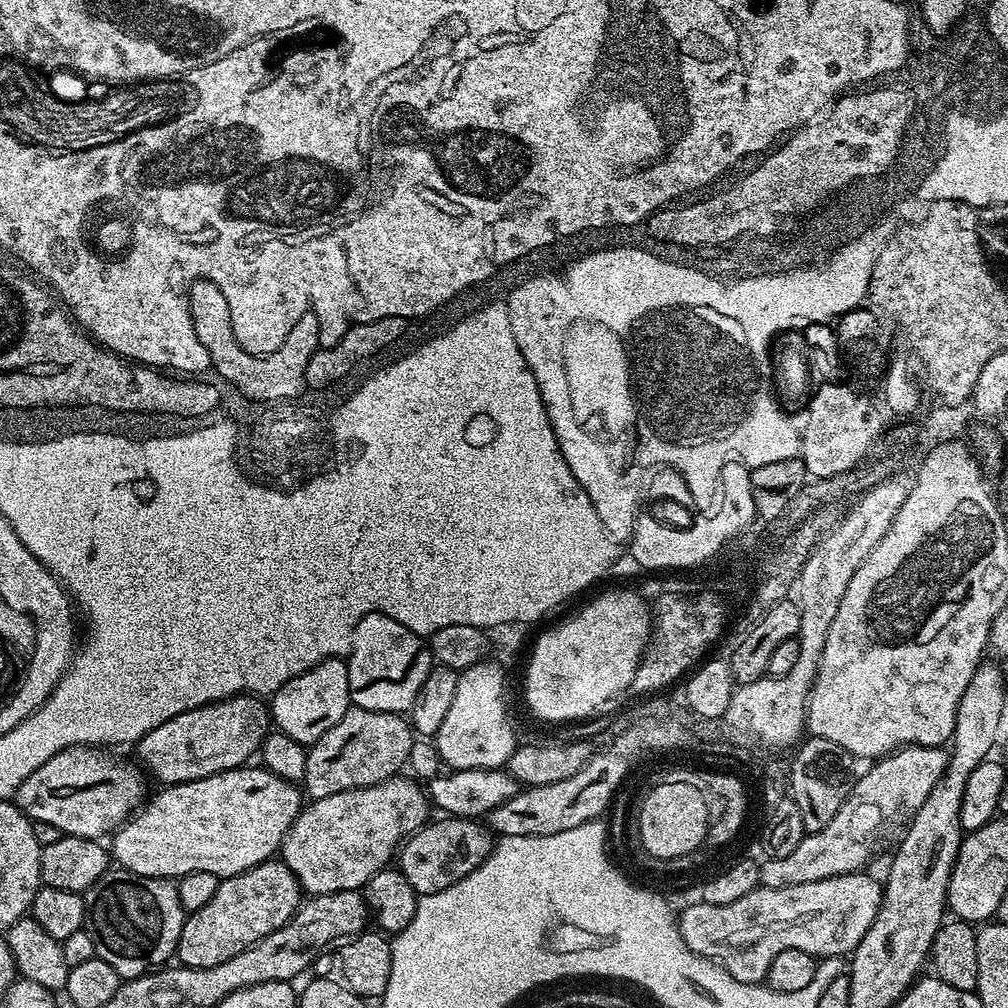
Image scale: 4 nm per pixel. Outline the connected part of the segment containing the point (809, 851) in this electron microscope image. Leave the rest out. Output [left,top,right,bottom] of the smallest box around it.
[760,798,883,888]

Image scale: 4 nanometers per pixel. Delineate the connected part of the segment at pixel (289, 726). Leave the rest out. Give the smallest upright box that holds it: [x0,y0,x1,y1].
[270,662,352,746]

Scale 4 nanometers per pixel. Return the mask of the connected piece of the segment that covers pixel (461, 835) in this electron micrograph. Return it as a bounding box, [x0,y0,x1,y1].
[398,819,494,897]

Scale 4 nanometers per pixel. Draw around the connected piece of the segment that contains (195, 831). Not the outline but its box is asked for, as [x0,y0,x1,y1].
[111,766,302,878]

